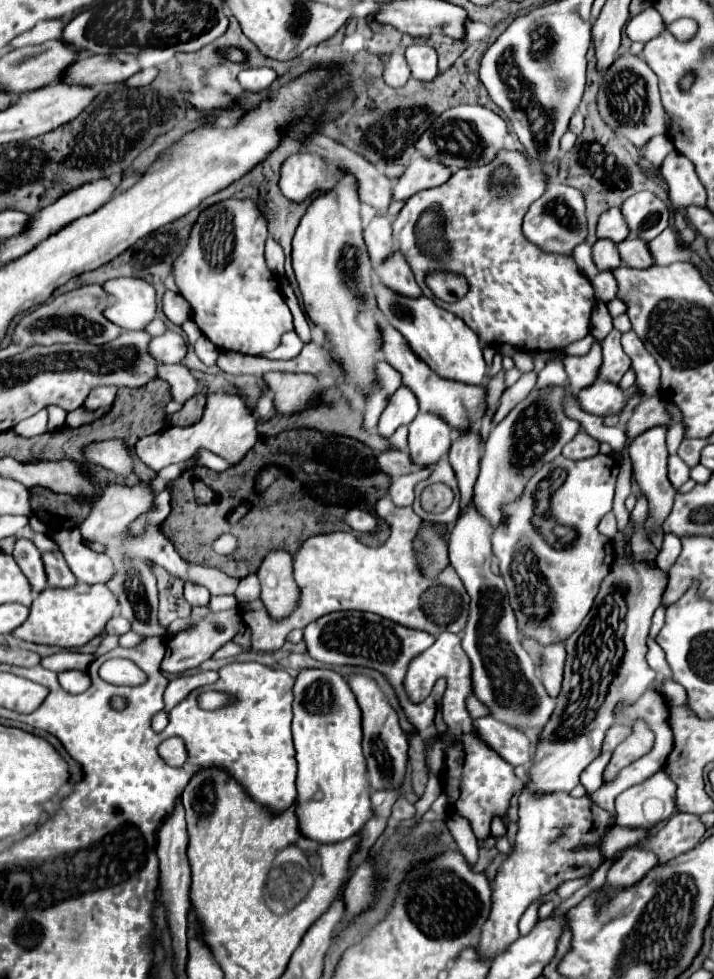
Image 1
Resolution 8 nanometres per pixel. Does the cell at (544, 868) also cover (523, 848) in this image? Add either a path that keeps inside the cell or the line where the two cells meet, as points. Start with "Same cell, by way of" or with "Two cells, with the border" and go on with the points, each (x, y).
Same cell, by way of (533, 857)

